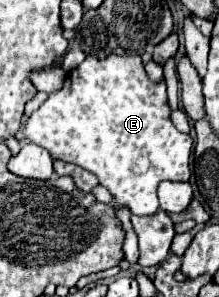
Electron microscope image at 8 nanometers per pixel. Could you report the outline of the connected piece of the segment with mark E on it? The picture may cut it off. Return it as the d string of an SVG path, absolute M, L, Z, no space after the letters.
M87 56L85 62L71 70L59 92L49 94L45 104L33 112L23 128L25 138L47 148L53 158L73 162L99 178L117 200L137 216L153 216L159 210L157 186L163 180L189 182L191 178L191 150L193 140L189 134L181 134L169 120L167 88L165 82L151 82L145 74L141 56L107 56L103 60Z

